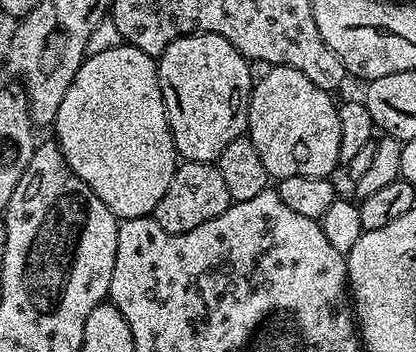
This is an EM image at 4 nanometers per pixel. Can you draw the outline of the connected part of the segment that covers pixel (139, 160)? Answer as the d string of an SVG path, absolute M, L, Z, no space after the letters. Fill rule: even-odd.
M117 45L99 54L91 53L82 63L72 84L68 84L68 92L64 92L64 100L60 100L60 112L56 112L52 123L52 138L58 143L68 168L104 200L115 218L144 218L153 215L160 196L172 184L176 165L174 137L166 119L155 55L140 52L135 46Z

